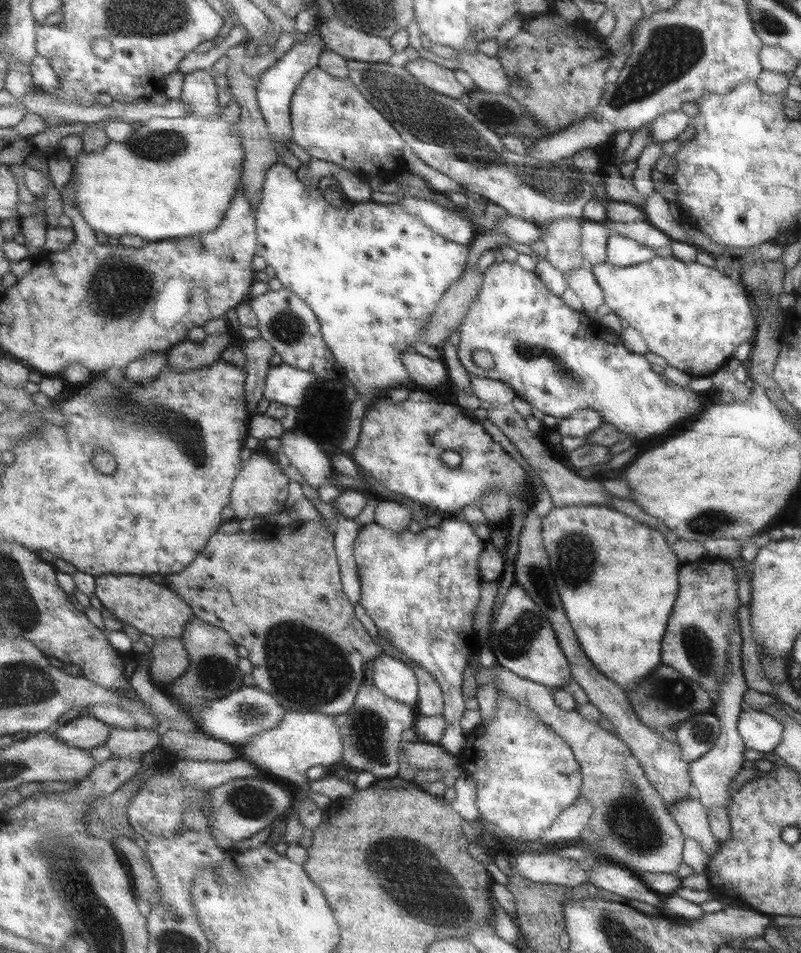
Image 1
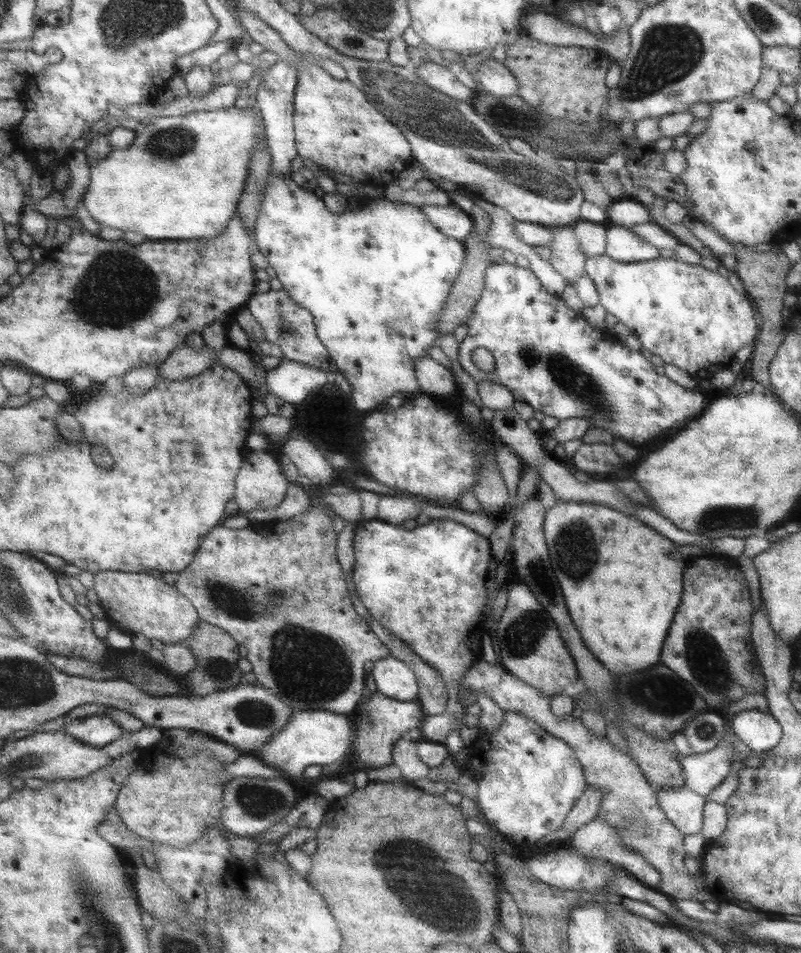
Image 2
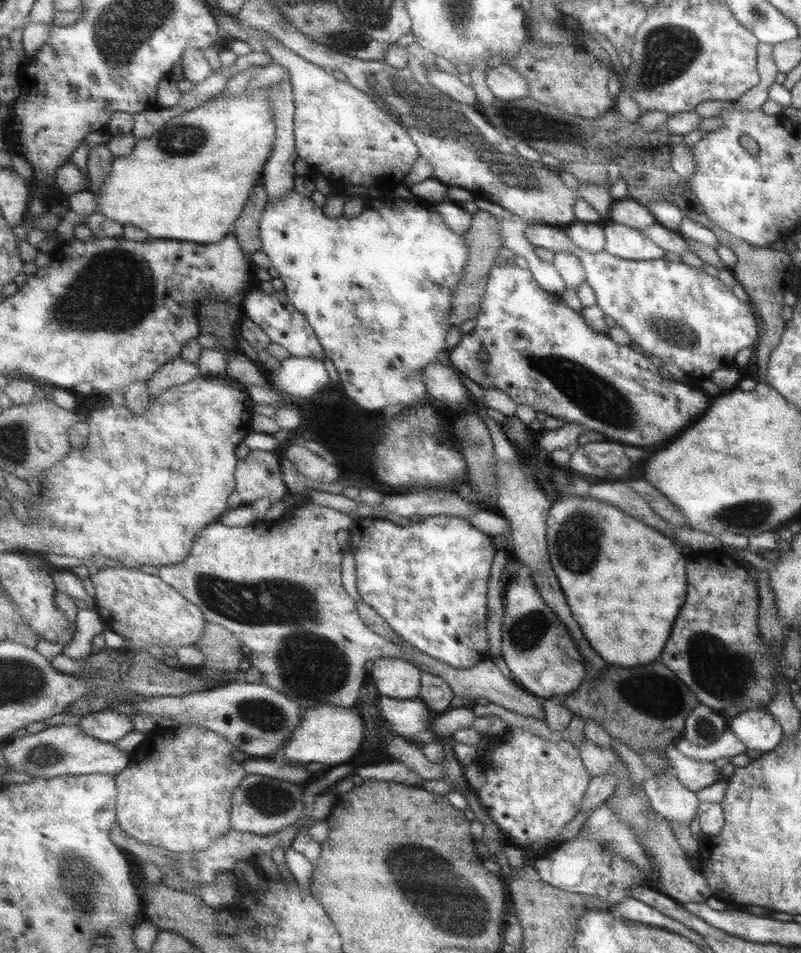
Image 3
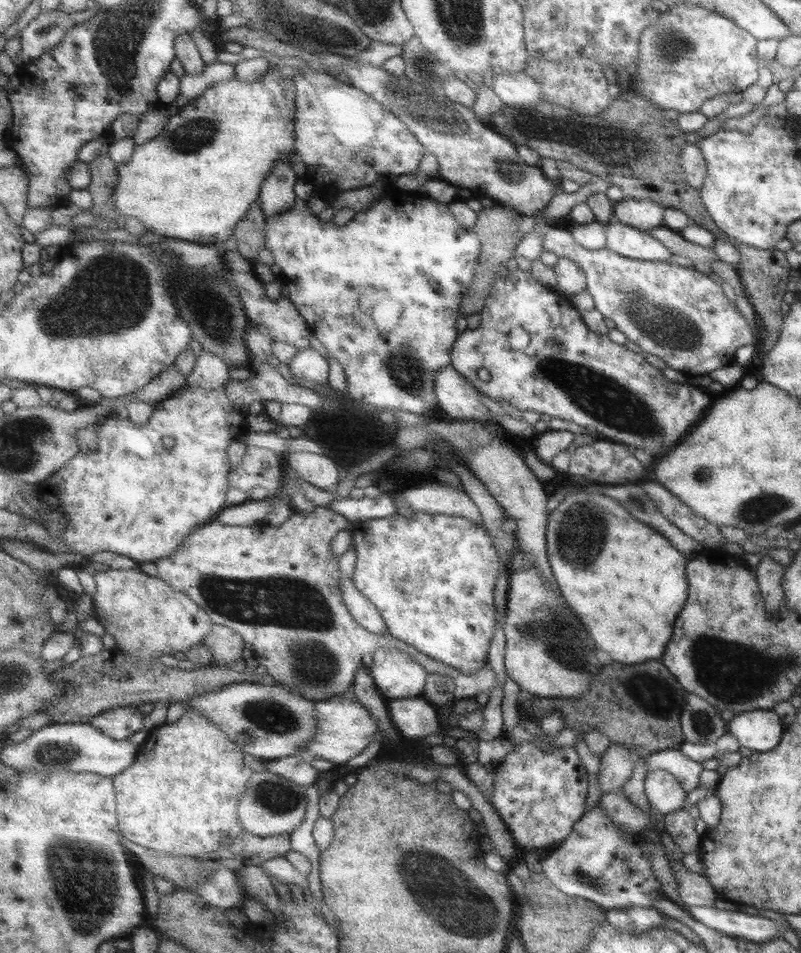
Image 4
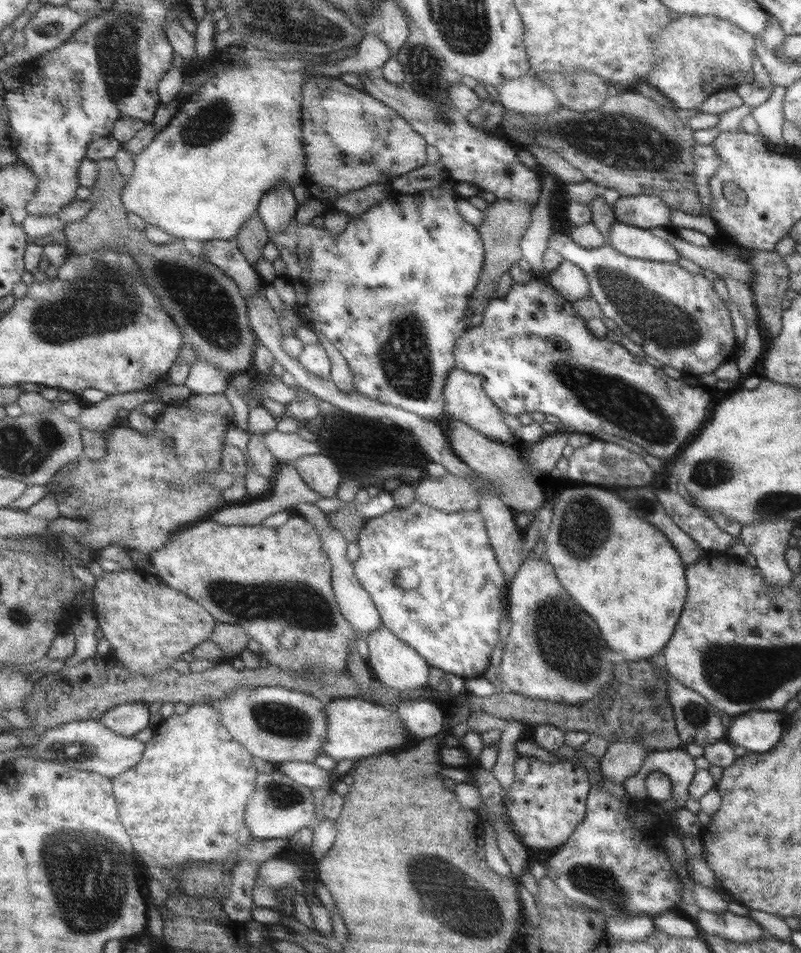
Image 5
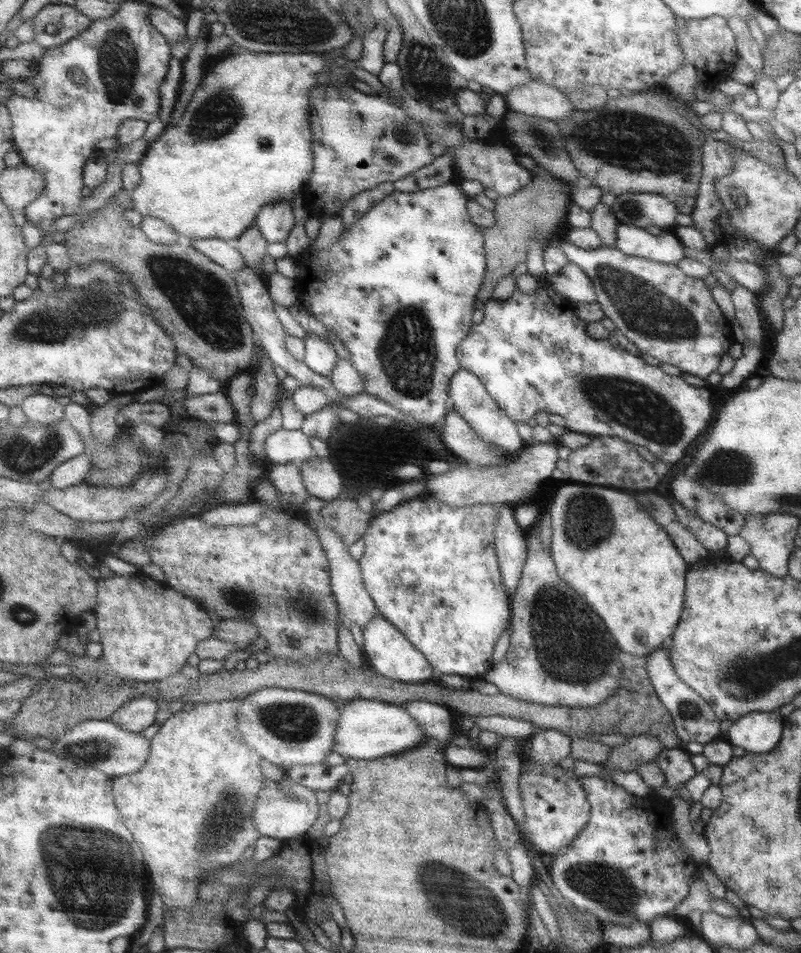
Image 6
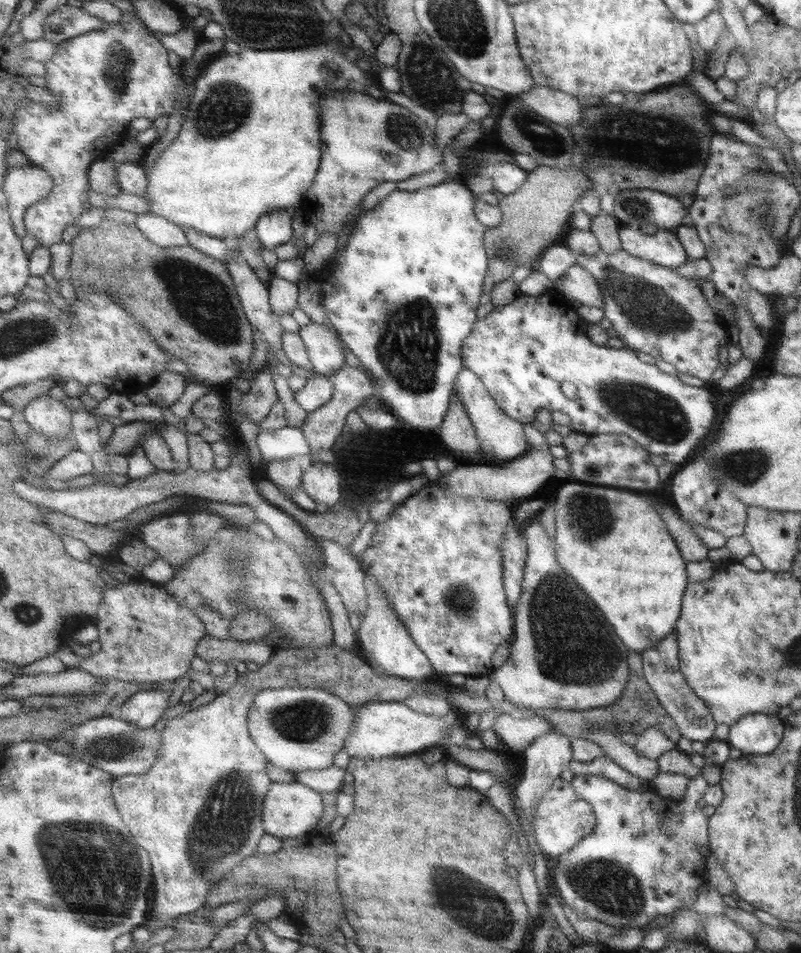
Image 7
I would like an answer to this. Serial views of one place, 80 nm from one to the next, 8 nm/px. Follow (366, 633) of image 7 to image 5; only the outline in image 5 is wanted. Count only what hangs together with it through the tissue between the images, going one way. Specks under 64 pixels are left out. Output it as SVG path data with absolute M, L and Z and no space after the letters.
M385 625L370 633L368 638L371 649L371 658L368 661L378 680L382 680L386 686L405 691L430 686L430 680L434 677L434 667L416 648L412 648Z

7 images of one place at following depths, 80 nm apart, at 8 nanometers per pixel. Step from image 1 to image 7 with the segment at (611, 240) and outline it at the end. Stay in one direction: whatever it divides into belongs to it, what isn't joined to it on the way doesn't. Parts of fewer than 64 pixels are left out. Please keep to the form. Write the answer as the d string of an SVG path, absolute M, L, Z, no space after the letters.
M622 225L619 237L622 248L628 254L650 263L675 270L687 262L685 248L674 231L658 229L655 234L650 235Z

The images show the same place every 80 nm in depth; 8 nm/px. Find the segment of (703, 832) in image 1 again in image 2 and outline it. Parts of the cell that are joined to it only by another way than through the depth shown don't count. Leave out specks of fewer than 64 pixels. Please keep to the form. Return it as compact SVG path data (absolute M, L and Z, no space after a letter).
M688 787L657 788L657 800L666 816L683 835L701 832L706 799Z

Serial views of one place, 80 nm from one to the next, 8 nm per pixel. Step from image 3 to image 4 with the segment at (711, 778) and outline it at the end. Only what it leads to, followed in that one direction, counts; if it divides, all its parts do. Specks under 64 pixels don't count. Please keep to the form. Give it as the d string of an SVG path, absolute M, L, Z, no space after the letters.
M679 748L656 752L644 759L647 776L655 770L665 770L676 777L686 792L689 793L697 788L703 769L702 765L682 754Z

